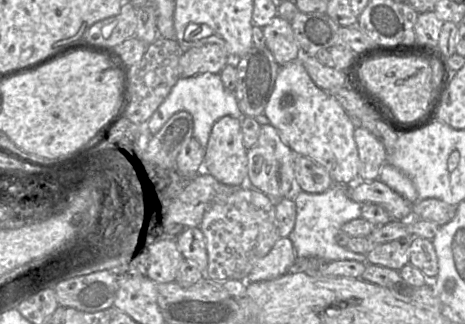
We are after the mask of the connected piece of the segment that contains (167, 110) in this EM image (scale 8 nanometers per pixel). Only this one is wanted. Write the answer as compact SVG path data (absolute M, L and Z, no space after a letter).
M203 73L192 77L180 77L166 99L160 104L145 124L148 135L156 134L168 119L179 111L187 111L193 118L193 137L205 149L214 123L224 116L241 119L241 113L234 93L223 85L219 74Z

